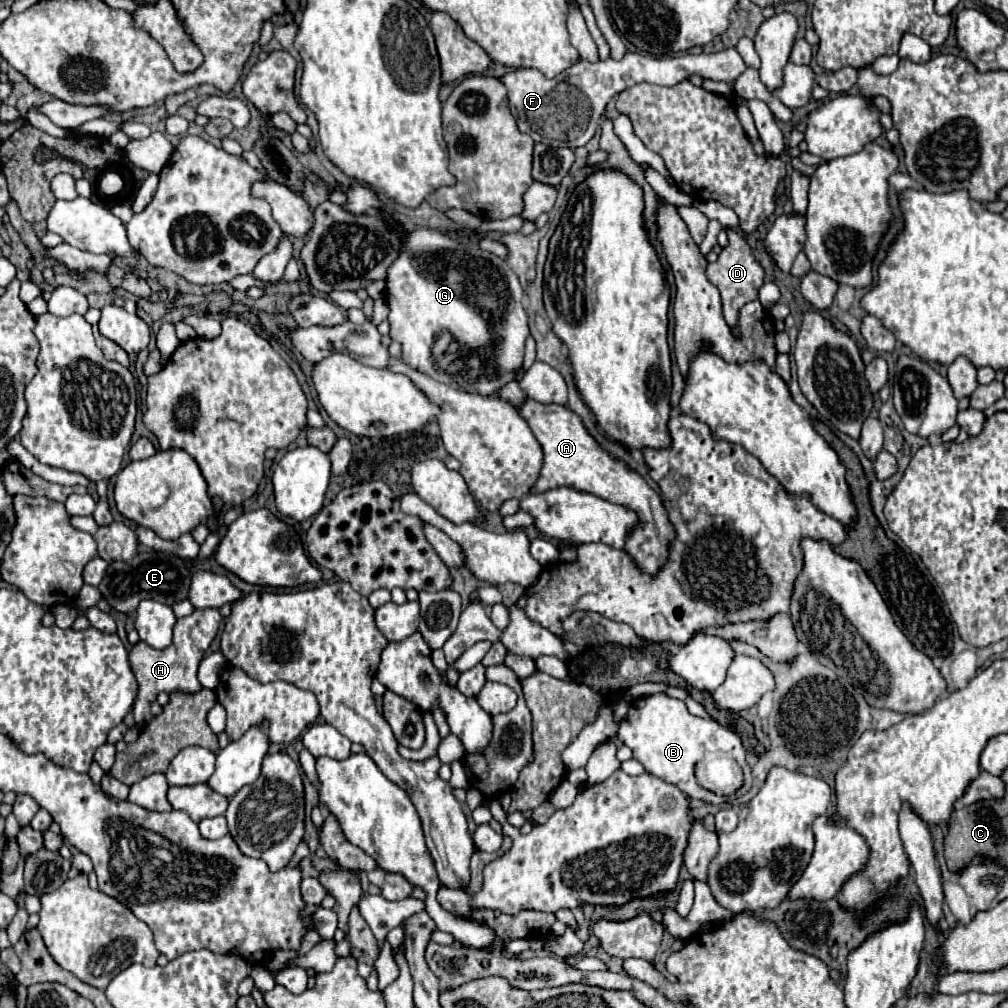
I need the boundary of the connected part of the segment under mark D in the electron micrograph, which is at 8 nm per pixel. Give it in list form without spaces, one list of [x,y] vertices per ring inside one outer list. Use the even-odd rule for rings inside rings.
[[[728,228],[728,246],[722,248],[722,252],[718,254],[718,260],[708,264],[706,268],[706,274],[708,274],[708,280],[720,290],[720,296],[722,296],[722,308],[724,308],[724,318],[730,326],[736,324],[738,320],[738,310],[750,302],[750,300],[756,300],[758,298],[758,290],[760,286],[764,284],[764,268],[756,262],[754,254],[752,254],[752,248],[748,246],[744,234]]]

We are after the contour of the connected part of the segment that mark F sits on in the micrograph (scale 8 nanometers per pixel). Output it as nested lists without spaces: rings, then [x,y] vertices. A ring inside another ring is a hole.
[[[736,48],[710,52],[710,54],[696,54],[696,56],[684,54],[678,58],[650,58],[650,56],[628,52],[618,62],[612,58],[598,60],[598,62],[578,60],[552,80],[548,80],[540,70],[518,68],[506,72],[500,78],[500,82],[508,90],[510,112],[514,114],[518,128],[522,132],[530,134],[534,142],[544,142],[550,146],[568,146],[574,150],[578,146],[584,146],[594,136],[600,124],[600,116],[604,114],[604,108],[610,102],[610,98],[634,84],[650,82],[658,86],[674,86],[680,80],[688,78],[690,74],[700,74],[716,82],[724,80],[732,84],[744,70],[746,64],[736,52]]]

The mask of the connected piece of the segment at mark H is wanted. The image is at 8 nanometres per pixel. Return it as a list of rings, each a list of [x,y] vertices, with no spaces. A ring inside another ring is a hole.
[[[206,608],[206,610],[194,610],[190,616],[178,618],[176,626],[174,626],[174,642],[164,648],[164,650],[156,650],[152,646],[148,646],[146,642],[138,642],[132,650],[130,650],[130,668],[138,680],[138,698],[134,702],[134,720],[136,724],[146,724],[152,718],[150,712],[150,702],[156,700],[158,692],[198,692],[202,686],[196,678],[198,672],[198,664],[206,652],[206,648],[212,644],[218,626],[220,626],[220,612],[218,608]]]

